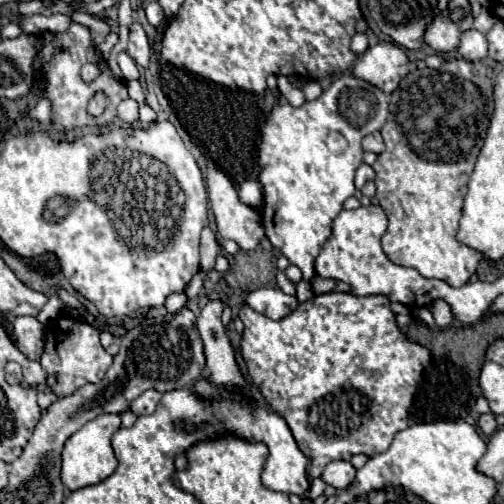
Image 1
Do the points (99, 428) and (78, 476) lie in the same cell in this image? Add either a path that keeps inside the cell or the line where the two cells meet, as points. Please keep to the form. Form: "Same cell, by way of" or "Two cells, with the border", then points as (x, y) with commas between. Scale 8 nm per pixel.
Same cell, by way of (82, 453)

